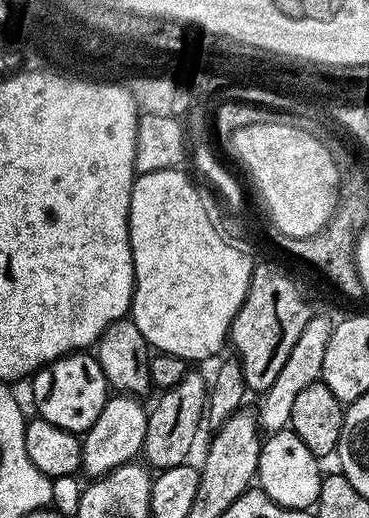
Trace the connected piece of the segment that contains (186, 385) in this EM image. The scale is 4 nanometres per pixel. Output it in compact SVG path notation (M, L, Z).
M190 371L179 385L162 392L158 398L160 399L155 407L151 407L149 411L147 434L141 455L152 470L162 471L167 468L180 467L188 460L186 458L195 443L199 423L200 421L202 423L207 407L206 378L204 380L196 371Z

